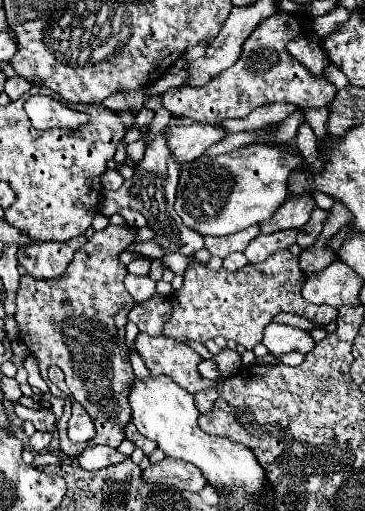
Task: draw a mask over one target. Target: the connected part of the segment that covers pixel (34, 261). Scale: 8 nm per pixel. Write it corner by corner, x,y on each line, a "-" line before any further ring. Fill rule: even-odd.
84,236
66,242
44,242
44,244
28,244
18,248
18,262
26,268
32,278
50,280
64,274
68,264
72,262
76,250
86,242

